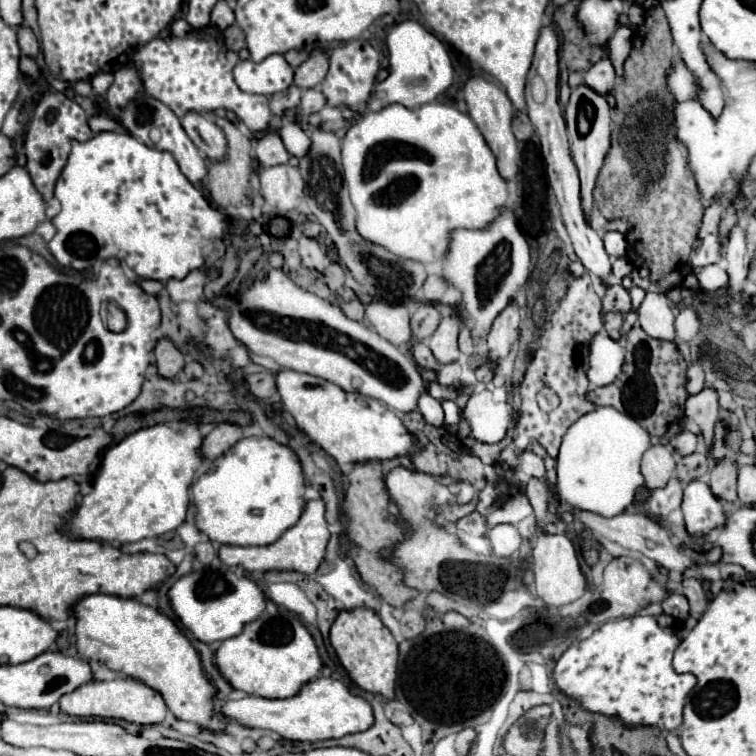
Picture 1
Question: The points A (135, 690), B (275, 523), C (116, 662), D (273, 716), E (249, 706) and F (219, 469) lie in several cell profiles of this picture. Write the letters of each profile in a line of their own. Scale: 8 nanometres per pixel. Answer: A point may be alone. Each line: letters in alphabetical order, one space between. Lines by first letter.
A
B F
C
D E

